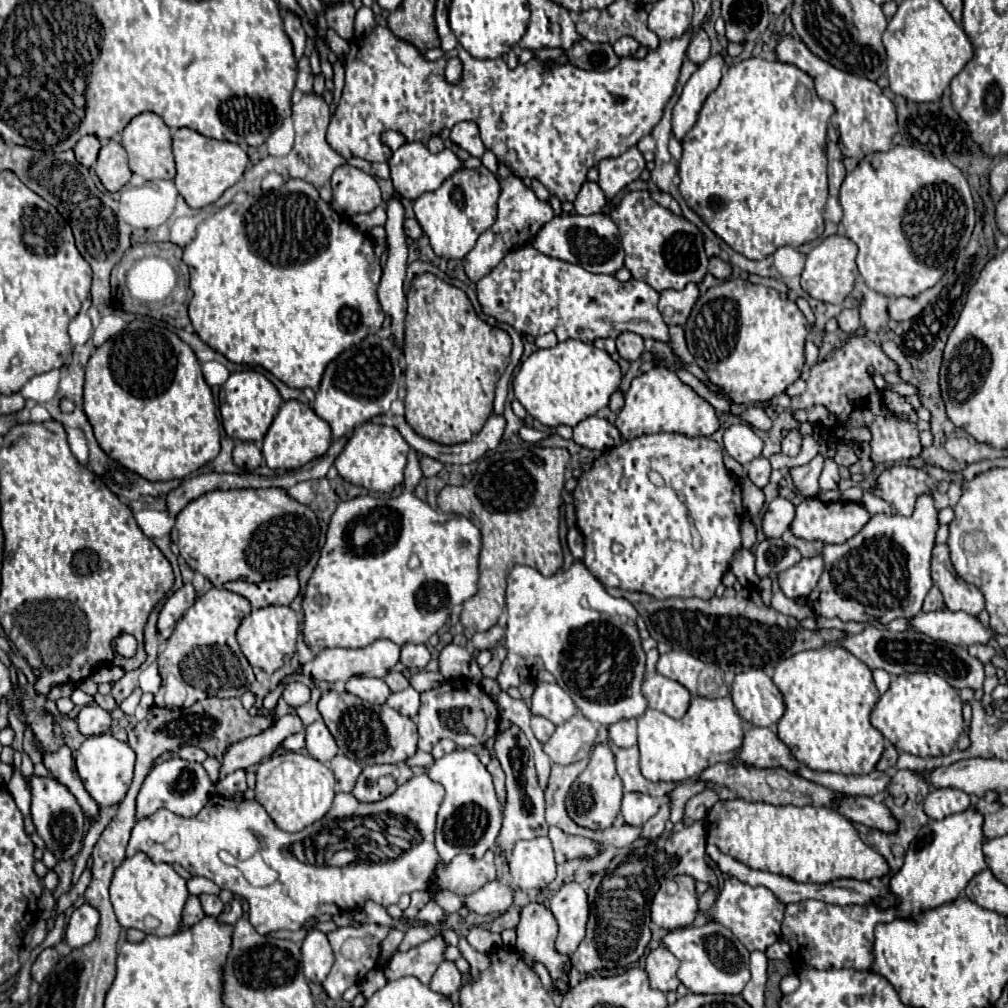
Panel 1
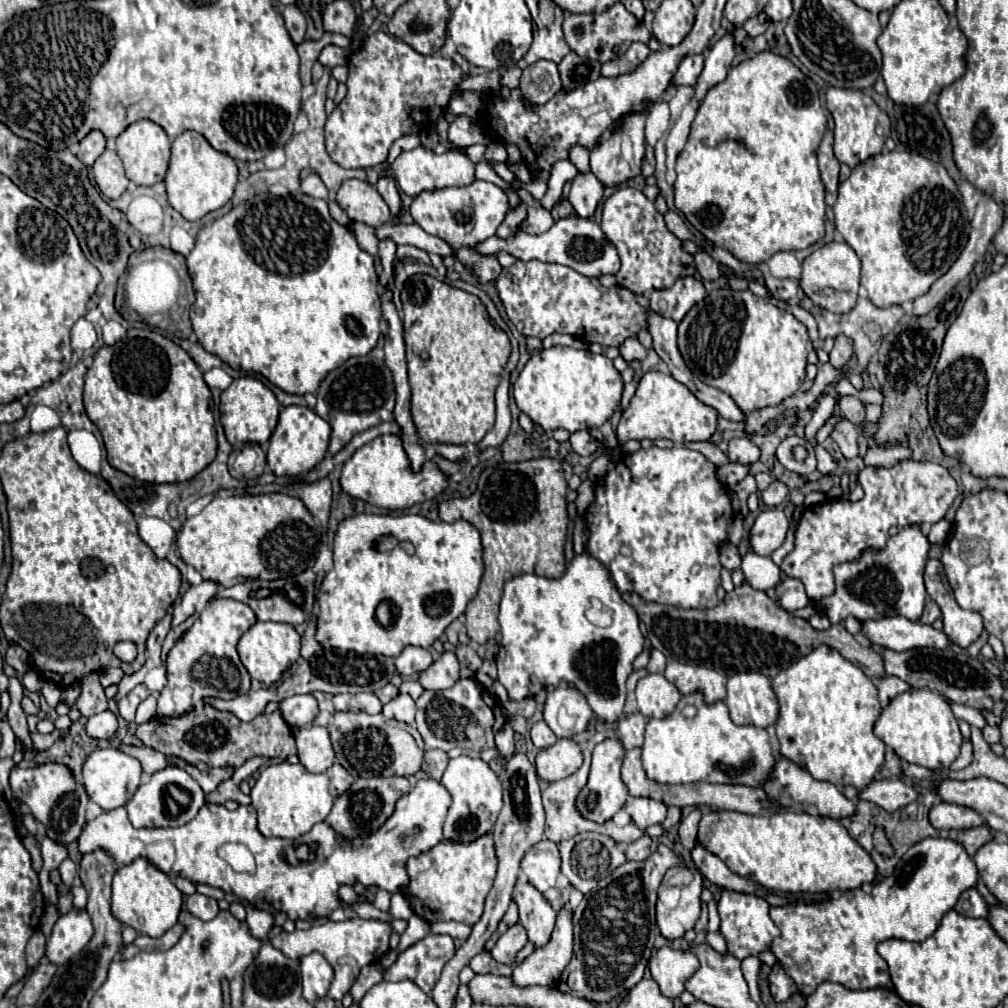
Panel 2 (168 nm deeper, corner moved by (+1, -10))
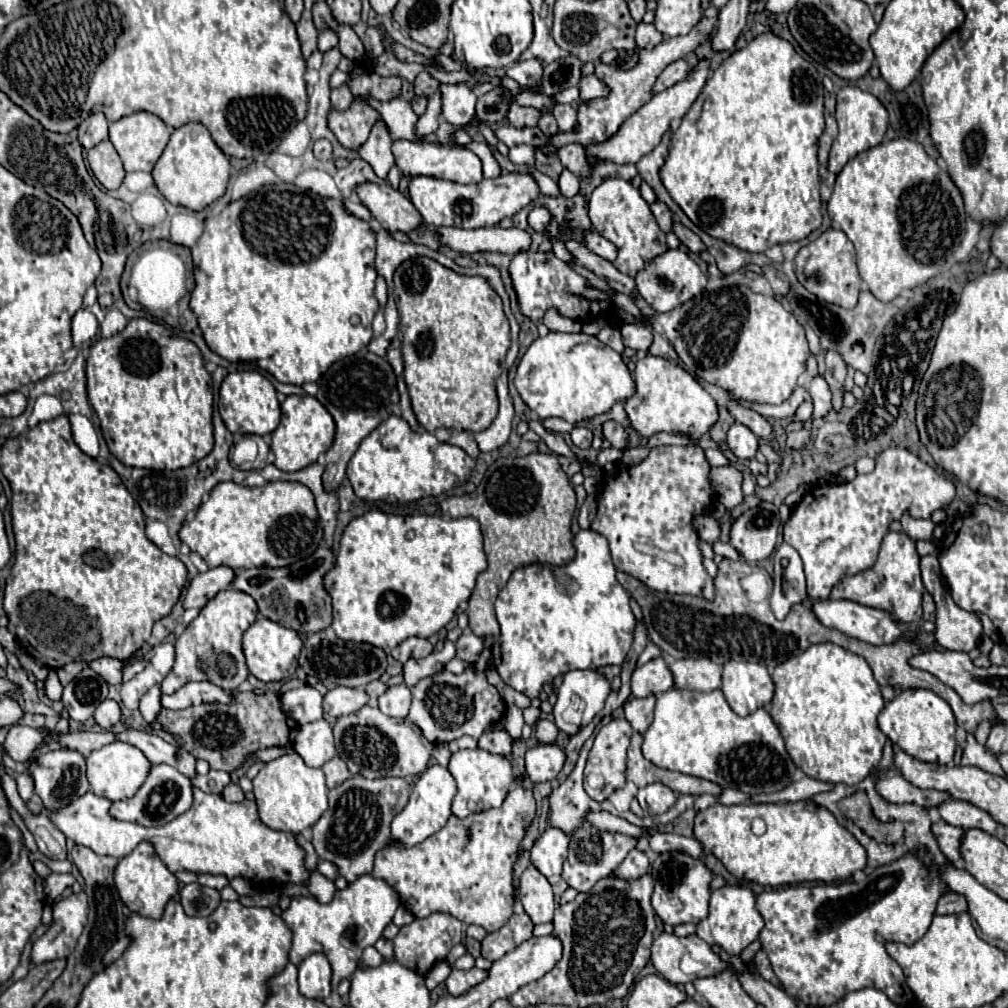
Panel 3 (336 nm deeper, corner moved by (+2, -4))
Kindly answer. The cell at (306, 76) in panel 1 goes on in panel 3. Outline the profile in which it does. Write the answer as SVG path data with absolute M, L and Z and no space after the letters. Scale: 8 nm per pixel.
M308 10L302 14L296 28L298 28L300 44L302 44L302 56L304 56L304 60L308 60L310 54L316 50L316 38L318 38L318 30L316 30L316 26L312 22L312 14Z

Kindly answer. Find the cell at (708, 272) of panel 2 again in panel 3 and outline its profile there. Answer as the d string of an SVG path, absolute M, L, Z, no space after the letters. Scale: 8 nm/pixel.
M674 222L674 234L680 238L680 242L682 242L690 252L700 254L700 252L706 250L706 246L704 246L704 242L700 240L700 236L696 236L696 234L694 234L690 228L686 228L684 224Z

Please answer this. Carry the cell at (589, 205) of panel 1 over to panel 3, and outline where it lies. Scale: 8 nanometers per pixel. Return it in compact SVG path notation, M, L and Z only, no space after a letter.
M566 144L558 150L560 162L564 168L568 168L574 176L578 176L580 180L590 178L592 174L592 166L586 166L586 152L580 144Z

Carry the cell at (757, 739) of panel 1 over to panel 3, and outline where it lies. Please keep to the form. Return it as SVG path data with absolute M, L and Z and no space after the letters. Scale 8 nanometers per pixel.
M726 788L722 796L718 796L718 802L722 804L744 804L750 800L750 794L742 792L742 790L734 790L734 788Z

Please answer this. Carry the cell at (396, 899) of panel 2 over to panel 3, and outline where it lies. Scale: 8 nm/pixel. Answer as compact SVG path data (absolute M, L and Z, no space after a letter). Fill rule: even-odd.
M370 874L360 876L356 882L348 884L346 890L336 890L336 896L330 904L320 904L316 898L292 898L290 908L282 912L282 918L292 932L290 962L298 966L306 954L322 952L332 964L332 988L336 990L340 980L354 974L362 950L376 944L384 928L392 922L398 906L400 902L398 894L394 894L394 888ZM352 934L358 934L356 942L352 940Z

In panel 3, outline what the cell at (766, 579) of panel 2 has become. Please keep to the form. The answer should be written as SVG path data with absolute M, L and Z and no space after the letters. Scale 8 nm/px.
M714 542L714 544L712 544L712 548L714 548L714 552L716 552L718 556L730 558L730 560L740 560L740 558L742 558L742 554L738 554L738 550L734 550L734 546L730 546L730 544Z

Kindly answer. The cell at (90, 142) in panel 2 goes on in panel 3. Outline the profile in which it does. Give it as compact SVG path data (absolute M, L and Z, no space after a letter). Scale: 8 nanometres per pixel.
M92 114L90 118L86 118L80 126L78 126L78 140L80 144L90 150L96 144L100 144L102 140L108 140L108 122L104 118L104 114Z

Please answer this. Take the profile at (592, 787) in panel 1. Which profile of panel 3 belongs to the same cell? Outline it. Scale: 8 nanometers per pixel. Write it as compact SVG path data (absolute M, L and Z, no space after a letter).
M612 720L610 724L602 726L600 732L596 734L594 746L590 750L586 770L584 770L584 790L596 802L604 802L612 792L616 792L618 788L624 788L624 784L626 784L626 776L624 776L626 750L630 744L630 736L632 736L632 728L626 720Z

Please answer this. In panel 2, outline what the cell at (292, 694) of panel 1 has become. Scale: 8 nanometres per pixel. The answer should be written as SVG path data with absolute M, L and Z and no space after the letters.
M295 694L295 696L289 696L289 698L281 700L279 710L281 710L285 722L295 726L295 728L311 724L317 718L317 714L319 714L317 700L315 700L313 694Z

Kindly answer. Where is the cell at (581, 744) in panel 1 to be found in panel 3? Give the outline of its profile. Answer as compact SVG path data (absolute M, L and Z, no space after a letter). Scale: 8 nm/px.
M538 744L526 752L526 776L534 782L548 782L558 776L566 752L558 744Z

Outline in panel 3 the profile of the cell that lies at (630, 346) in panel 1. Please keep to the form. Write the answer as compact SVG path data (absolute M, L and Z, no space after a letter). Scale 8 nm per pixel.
M624 324L620 328L622 332L622 342L628 348L634 348L636 352L648 352L652 344L652 330L646 326L636 326L636 324Z

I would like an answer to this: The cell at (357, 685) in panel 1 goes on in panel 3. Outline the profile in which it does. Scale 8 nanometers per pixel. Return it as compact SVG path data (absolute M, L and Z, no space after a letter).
M336 686L328 690L328 694L324 696L324 712L334 718L340 718L344 714L358 712L368 702L370 702L370 696L364 692L364 688Z

